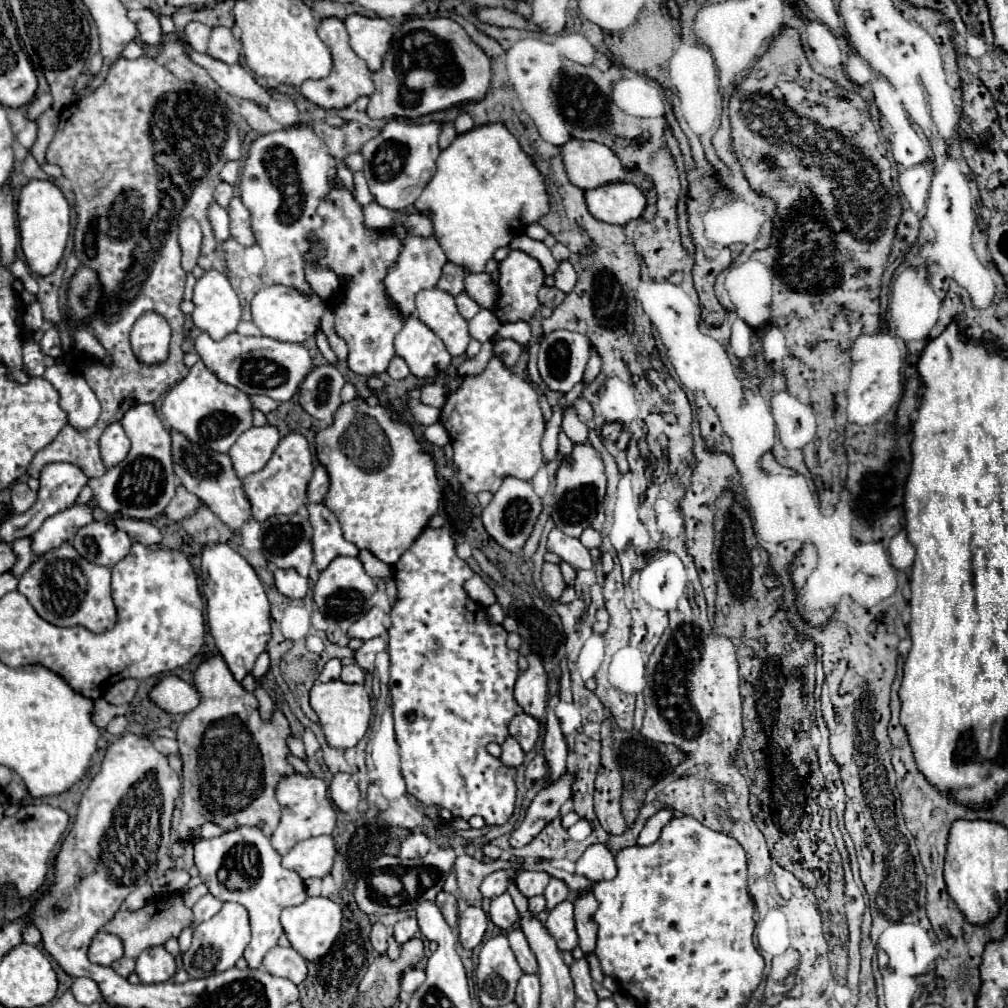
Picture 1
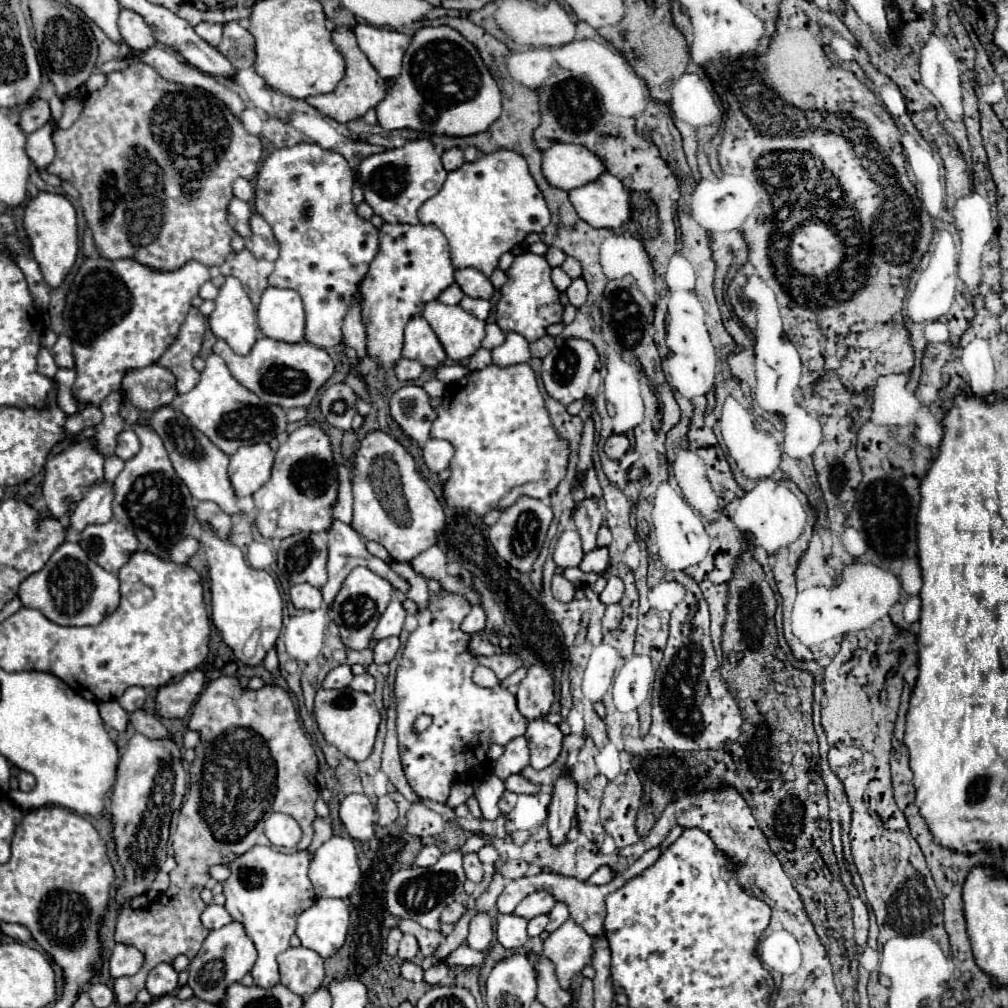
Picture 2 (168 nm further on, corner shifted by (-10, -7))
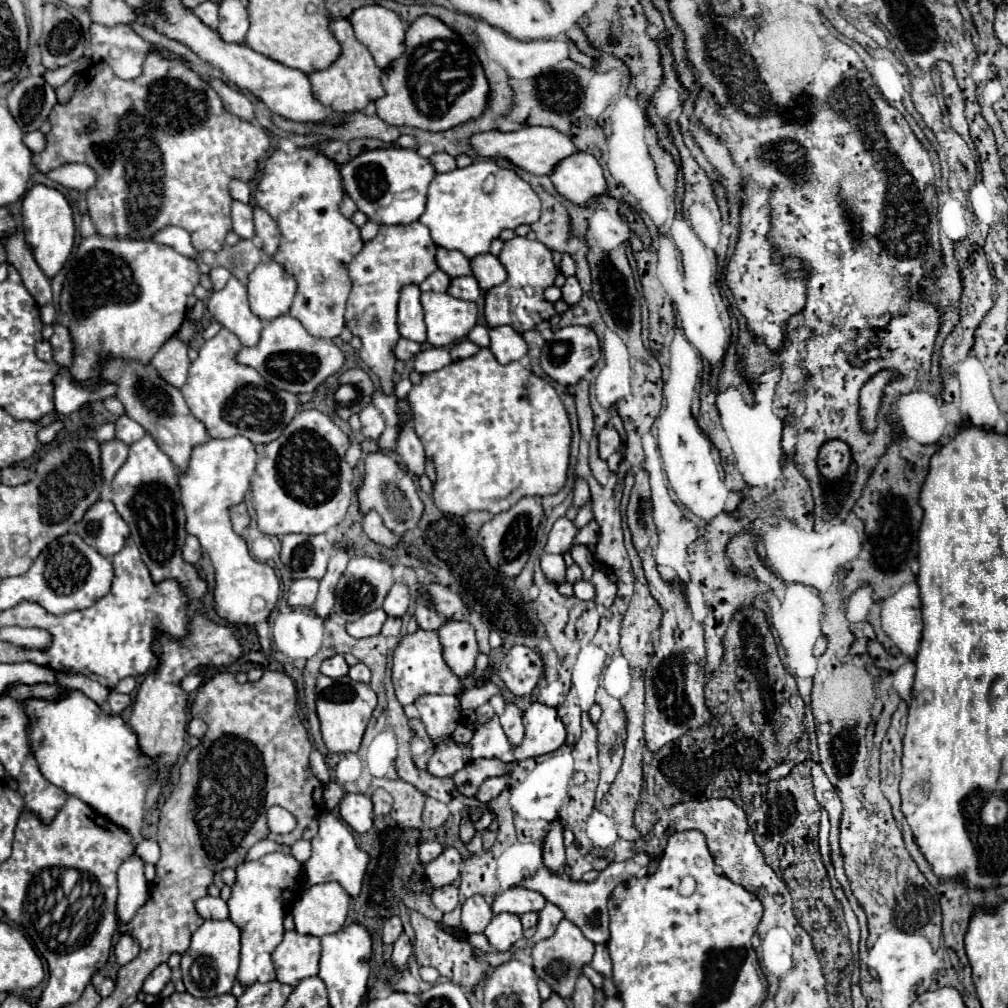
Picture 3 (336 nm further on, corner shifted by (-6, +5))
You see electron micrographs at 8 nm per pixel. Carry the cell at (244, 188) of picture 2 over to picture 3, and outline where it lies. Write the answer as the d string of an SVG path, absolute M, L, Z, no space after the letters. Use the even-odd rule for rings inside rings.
M234 178L234 180L230 182L230 196L232 196L234 200L240 200L240 202L248 204L248 200L250 200L250 188L248 188L248 184Z

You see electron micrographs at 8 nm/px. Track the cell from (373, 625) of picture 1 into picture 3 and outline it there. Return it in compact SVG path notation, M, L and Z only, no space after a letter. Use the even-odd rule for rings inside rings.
M394 584L384 600L384 606L382 610L388 614L388 616L404 616L406 610L408 610L408 604L410 604L410 592L406 586L400 586L400 584Z

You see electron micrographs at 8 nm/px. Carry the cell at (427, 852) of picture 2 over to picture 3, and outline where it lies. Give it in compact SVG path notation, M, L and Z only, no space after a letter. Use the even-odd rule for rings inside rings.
M426 840L426 842L420 842L420 846L418 846L418 856L420 856L422 864L430 862L432 858L436 858L440 852L442 852L442 846L438 842L428 842Z

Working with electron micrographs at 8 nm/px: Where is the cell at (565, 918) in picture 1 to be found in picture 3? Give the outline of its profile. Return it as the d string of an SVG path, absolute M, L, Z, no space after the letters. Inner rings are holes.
M562 920L556 926L556 932L550 938L544 938L540 942L534 944L532 948L532 960L534 960L534 972L552 988L552 992L560 994L562 998L570 998L576 978L582 970L584 964L588 964L594 956L594 942L590 942L576 924L572 924L570 920Z

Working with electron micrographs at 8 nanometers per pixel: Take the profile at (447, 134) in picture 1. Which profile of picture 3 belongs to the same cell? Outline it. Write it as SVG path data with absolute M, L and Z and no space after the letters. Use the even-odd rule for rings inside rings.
M436 152L430 156L430 162L432 166L436 168L436 172L448 172L448 170L454 170L456 168L456 158L446 154L446 152Z

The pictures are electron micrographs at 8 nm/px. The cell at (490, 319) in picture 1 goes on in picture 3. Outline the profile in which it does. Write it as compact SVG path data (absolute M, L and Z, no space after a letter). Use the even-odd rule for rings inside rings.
M476 324L476 326L470 330L468 340L472 340L472 342L474 342L476 346L480 346L480 348L486 348L486 346L490 344L490 338L488 338L488 328L486 328L486 326Z

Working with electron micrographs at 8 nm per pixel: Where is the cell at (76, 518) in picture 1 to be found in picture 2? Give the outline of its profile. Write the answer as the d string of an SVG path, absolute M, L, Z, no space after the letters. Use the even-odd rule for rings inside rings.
M96 482L88 486L84 498L76 504L70 516L70 530L84 530L88 524L100 524L112 520L112 484Z

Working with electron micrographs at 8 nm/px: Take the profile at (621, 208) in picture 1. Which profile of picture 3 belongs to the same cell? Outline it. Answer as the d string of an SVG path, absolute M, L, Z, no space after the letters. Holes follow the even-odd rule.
M578 152L572 158L566 158L560 166L556 166L550 178L564 198L582 208L586 208L590 200L606 194L602 166L596 158L592 158L592 154Z

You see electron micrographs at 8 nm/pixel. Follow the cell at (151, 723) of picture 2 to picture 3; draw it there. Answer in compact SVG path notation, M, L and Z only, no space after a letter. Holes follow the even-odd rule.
M112 690L110 698L108 698L108 704L110 704L110 708L112 708L114 714L120 714L124 708L128 708L132 704L132 698L128 694L118 694L118 692Z

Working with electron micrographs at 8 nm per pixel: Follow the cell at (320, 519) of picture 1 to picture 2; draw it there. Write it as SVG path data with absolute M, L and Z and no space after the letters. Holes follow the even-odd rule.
M334 520L332 528L328 530L328 550L330 550L330 556L328 556L328 582L326 582L326 586L322 588L322 596L324 596L324 602L326 602L328 606L332 606L332 602L334 602L334 598L336 598L342 582L346 580L346 576L350 574L350 570L356 568L356 566L368 566L372 572L376 572L378 576L386 578L386 580L388 580L396 590L400 590L400 592L408 592L408 588L410 588L410 584L408 584L400 574L396 574L386 562L382 562L380 558L372 556L372 554L366 550L362 538L356 534L356 530L354 530L352 526L348 526L348 524L340 522L340 520Z

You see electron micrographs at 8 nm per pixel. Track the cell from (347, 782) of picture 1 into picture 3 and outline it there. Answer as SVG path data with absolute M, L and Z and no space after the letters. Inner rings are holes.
M346 792L344 798L338 804L342 820L354 830L354 832L368 832L372 828L372 800L366 794L352 794Z

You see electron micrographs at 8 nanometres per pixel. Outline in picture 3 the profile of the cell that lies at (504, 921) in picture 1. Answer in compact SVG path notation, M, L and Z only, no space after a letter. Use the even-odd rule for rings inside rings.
M502 912L492 918L492 922L488 924L484 934L488 936L488 940L496 952L506 952L522 938L522 932L524 932L524 928L520 924L520 918L516 914Z

